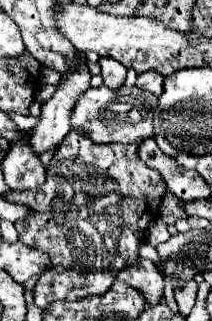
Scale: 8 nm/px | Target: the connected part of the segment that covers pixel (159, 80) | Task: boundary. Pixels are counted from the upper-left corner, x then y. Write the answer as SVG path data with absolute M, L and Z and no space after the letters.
M143 73L137 77L137 85L153 95L161 95L163 93L163 77L159 77L159 73Z

